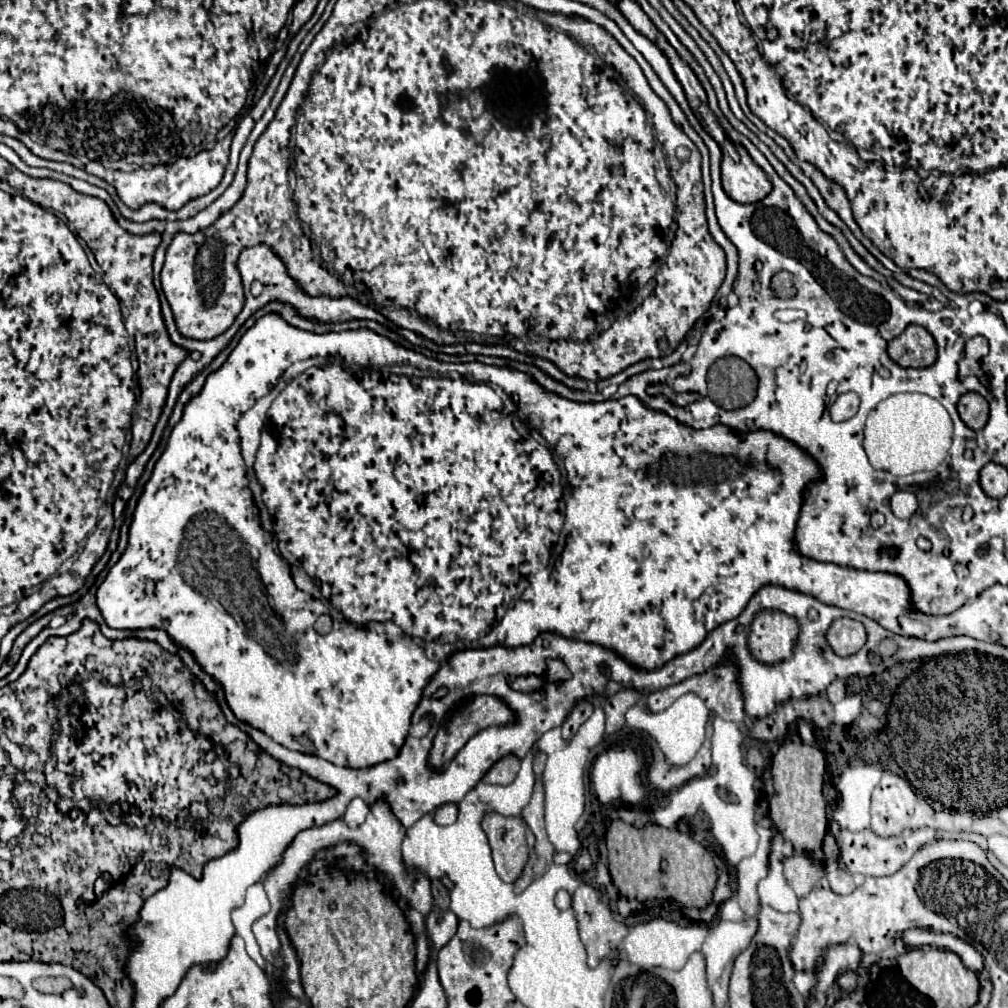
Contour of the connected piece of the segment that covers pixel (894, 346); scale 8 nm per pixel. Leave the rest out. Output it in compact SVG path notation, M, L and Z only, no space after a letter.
M911 324L889 342L889 356L903 368L927 368L937 360L937 344L923 326Z

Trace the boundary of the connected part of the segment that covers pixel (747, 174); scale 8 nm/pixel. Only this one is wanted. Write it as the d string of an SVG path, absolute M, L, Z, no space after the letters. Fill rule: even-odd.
M737 146L739 162L735 162L727 148L723 148L721 182L723 190L735 202L759 202L771 192L769 176L751 160L743 146Z

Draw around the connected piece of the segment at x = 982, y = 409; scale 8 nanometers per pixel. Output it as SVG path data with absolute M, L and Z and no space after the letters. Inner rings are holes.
M967 392L961 396L959 404L957 404L957 410L959 410L959 416L961 420L973 428L973 430L981 430L985 424L987 424L987 418L989 418L989 402L977 394L977 392Z

